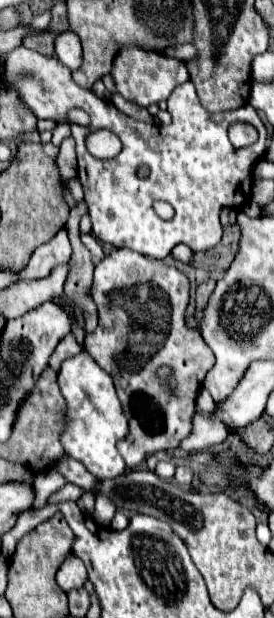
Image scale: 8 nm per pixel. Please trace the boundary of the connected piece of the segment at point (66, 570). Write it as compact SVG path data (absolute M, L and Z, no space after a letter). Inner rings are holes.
M68 556L64 564L60 566L60 572L56 574L56 582L64 592L70 592L74 588L82 588L86 582L86 568L82 560Z

